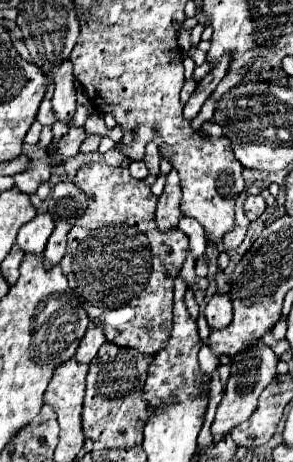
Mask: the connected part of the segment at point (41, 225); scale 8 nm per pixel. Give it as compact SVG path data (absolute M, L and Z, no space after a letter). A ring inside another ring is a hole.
M39 213L35 219L31 219L29 223L25 223L19 229L17 243L23 247L25 253L41 255L45 245L47 245L49 235L53 233L53 229L55 229L55 225L53 225L51 215L49 213Z

